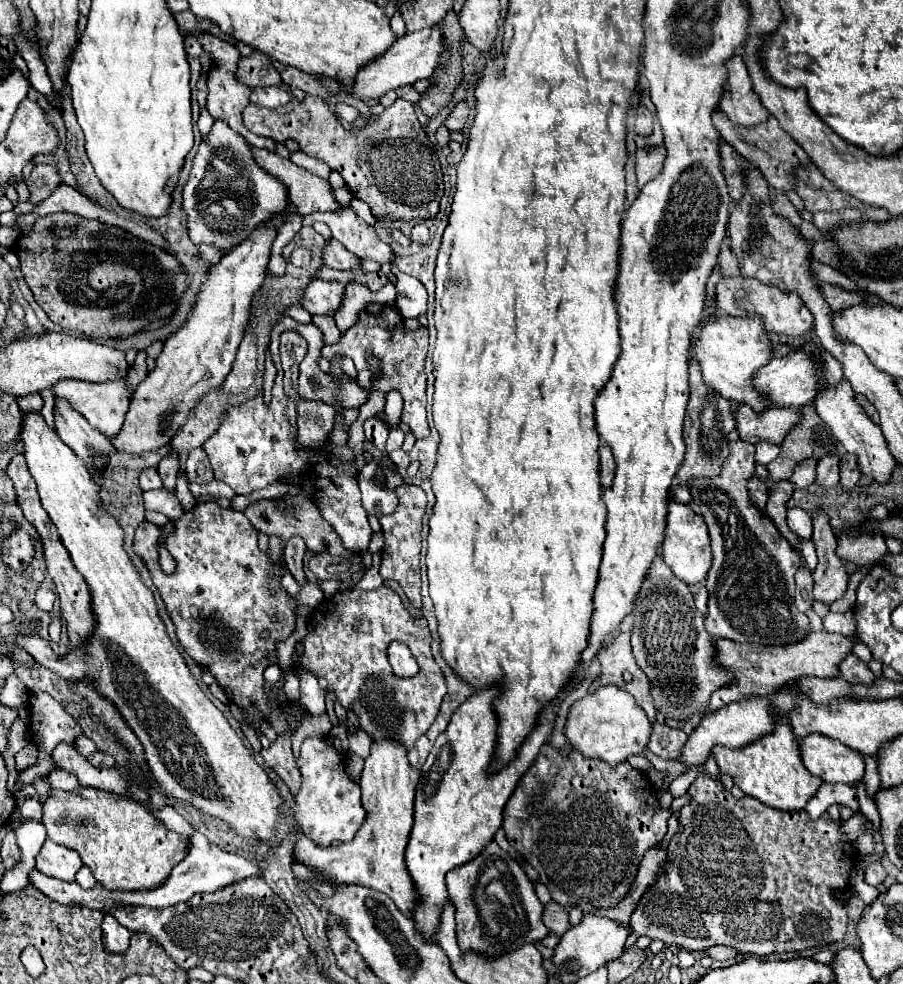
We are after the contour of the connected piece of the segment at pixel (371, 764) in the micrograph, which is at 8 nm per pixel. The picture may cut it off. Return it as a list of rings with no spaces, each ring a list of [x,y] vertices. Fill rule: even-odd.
[[[395,740],[373,742],[371,752],[365,758],[365,766],[359,782],[363,792],[363,808],[367,810],[367,820],[357,830],[351,842],[339,846],[319,848],[319,844],[307,840],[307,836],[299,832],[291,854],[293,862],[299,860],[299,864],[307,864],[307,868],[325,874],[335,882],[361,884],[365,888],[379,890],[387,894],[403,914],[411,916],[411,910],[417,902],[417,892],[405,868],[403,854],[413,826],[413,798],[415,798],[417,780],[419,780],[419,770],[411,768],[405,746],[397,744]]]

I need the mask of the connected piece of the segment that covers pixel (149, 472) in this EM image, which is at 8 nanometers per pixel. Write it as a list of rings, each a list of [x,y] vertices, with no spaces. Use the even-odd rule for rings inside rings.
[[[147,468],[141,472],[139,476],[139,486],[141,490],[155,490],[155,488],[161,488],[161,478],[157,474],[157,468]]]

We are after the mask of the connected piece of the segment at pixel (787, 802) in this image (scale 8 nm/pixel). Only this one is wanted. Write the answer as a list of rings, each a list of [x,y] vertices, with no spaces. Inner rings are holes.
[[[781,716],[777,718],[777,726],[771,736],[763,736],[763,740],[747,744],[747,748],[713,748],[713,756],[721,772],[729,774],[747,796],[753,796],[759,802],[777,810],[801,810],[823,782],[803,766],[799,742],[789,722]]]

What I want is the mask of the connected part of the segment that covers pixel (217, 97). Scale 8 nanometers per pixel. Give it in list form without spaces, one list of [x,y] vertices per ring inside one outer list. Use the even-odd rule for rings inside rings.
[[[193,32],[191,36],[195,36],[199,40],[199,44],[203,46],[203,52],[211,58],[211,68],[209,68],[209,74],[207,74],[207,86],[209,86],[209,94],[207,94],[206,108],[209,110],[209,114],[213,118],[219,118],[219,120],[225,120],[235,132],[239,132],[249,144],[253,144],[255,148],[267,148],[269,152],[275,152],[275,142],[271,138],[265,138],[265,136],[257,136],[253,132],[249,132],[241,120],[241,112],[243,108],[249,104],[249,96],[251,96],[251,88],[245,86],[243,82],[239,82],[235,78],[235,72],[237,72],[237,64],[239,64],[239,50],[229,44],[229,42],[223,42],[219,40],[217,36],[209,34],[209,32]]]

